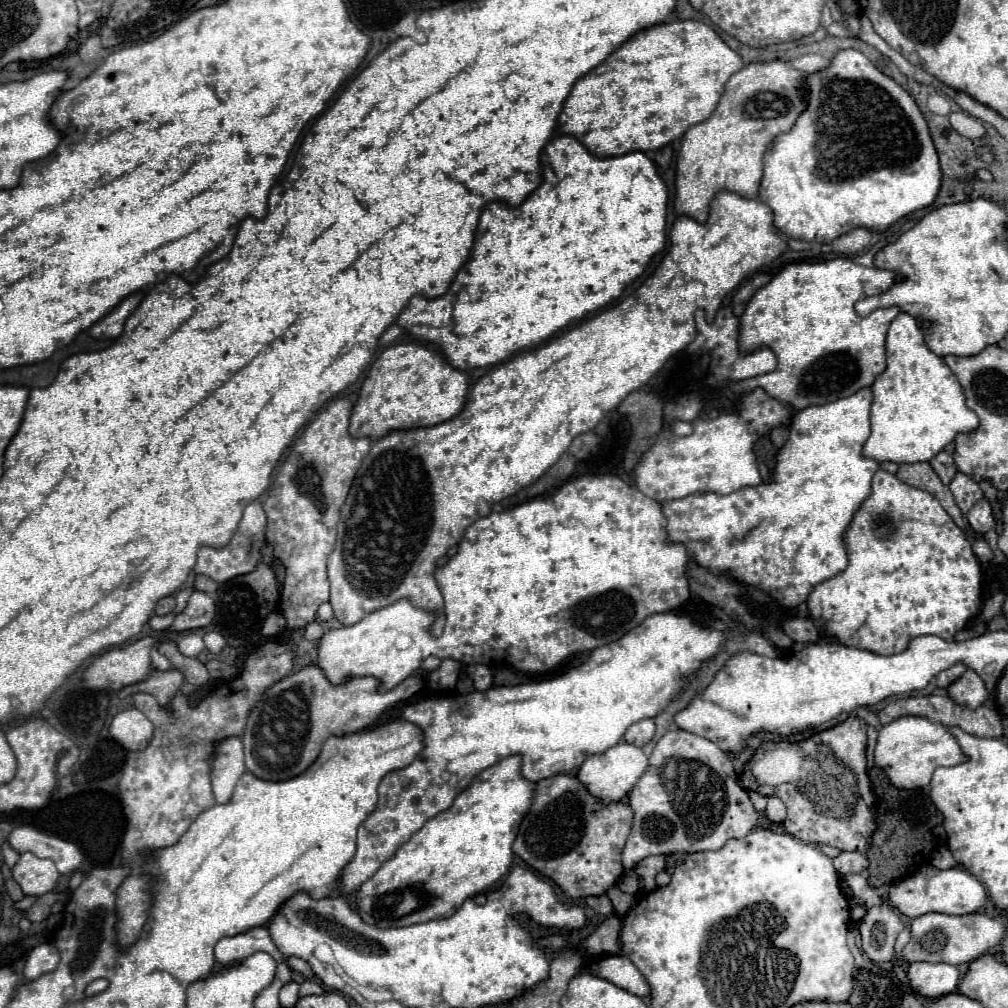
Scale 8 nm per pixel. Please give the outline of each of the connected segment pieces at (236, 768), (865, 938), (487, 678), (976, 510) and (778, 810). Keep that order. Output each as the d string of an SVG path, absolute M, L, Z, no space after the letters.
M229 737L221 741L211 759L211 781L217 803L227 803L239 777L245 773L243 749L239 737Z
M887 903L867 909L867 915L861 919L861 947L871 961L893 961L893 945L897 935L903 929L899 913Z
M469 665L467 673L473 679L477 691L485 691L493 685L493 671L487 665Z
M987 499L977 501L971 507L971 511L967 513L967 521L973 527L973 531L977 531L977 533L987 533L989 529L993 529L995 527L995 519L993 519L993 511L991 511L989 501Z
M769 797L769 803L767 803L767 817L771 821L777 821L781 823L785 819L785 803L779 799L779 797Z

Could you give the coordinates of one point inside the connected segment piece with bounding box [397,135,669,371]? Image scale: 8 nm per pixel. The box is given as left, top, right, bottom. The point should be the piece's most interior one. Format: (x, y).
(574, 244)

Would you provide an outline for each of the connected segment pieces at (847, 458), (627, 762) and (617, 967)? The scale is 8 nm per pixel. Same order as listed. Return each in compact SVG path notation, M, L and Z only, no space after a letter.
M869 387L857 393L837 399L825 405L813 405L795 413L791 421L791 435L783 449L777 453L777 465L769 471L771 479L755 487L741 487L729 495L717 493L693 493L683 499L661 501L661 511L667 519L667 537L671 543L681 543L695 561L715 573L731 575L743 585L759 587L769 593L777 603L785 607L797 607L803 603L811 589L847 567L847 551L843 533L853 519L853 513L861 507L861 501L869 497L873 473L879 463L861 455L863 443L869 437L869 409L873 393Z
M617 743L615 747L607 749L605 753L599 753L599 755L591 755L585 759L585 763L579 767L577 771L577 779L579 783L585 785L585 789L597 797L603 805L609 805L609 803L617 803L617 801L623 801L629 793L629 789L637 783L637 779L645 773L647 769L647 757L643 755L641 747L637 745L629 745L629 743Z
M623 955L605 957L605 961L597 961L597 965L587 971L597 973L599 977L609 977L609 981L617 981L617 985L637 993L639 997L649 997L649 985L645 977L641 977L639 969Z

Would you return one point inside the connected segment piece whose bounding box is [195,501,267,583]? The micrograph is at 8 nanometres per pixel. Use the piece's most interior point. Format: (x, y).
(241, 555)

